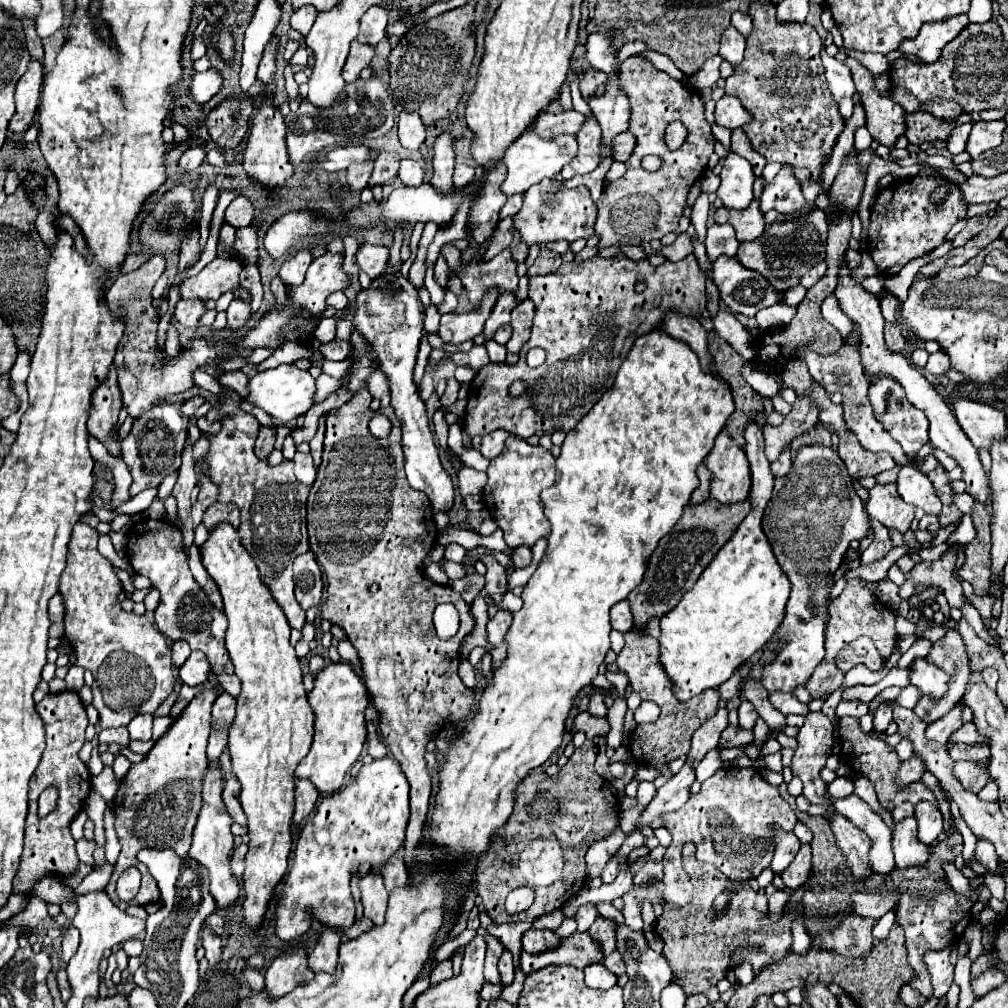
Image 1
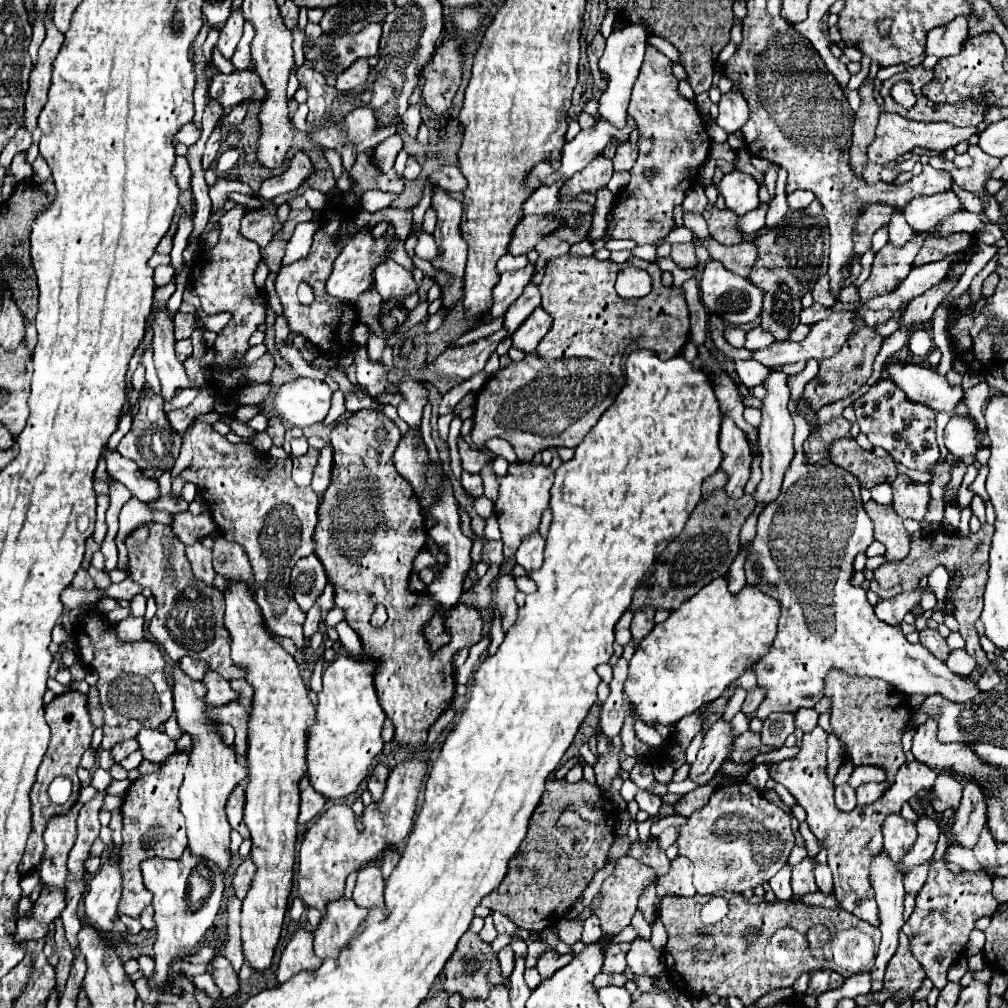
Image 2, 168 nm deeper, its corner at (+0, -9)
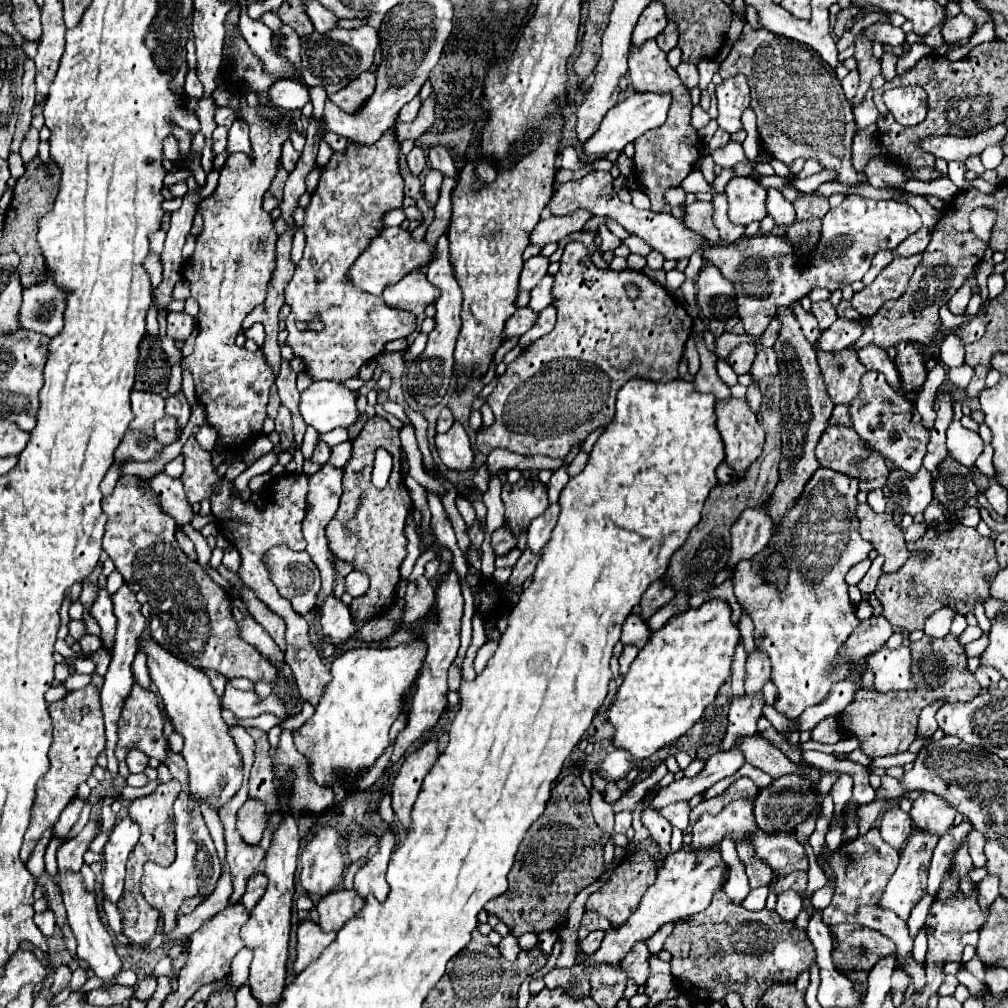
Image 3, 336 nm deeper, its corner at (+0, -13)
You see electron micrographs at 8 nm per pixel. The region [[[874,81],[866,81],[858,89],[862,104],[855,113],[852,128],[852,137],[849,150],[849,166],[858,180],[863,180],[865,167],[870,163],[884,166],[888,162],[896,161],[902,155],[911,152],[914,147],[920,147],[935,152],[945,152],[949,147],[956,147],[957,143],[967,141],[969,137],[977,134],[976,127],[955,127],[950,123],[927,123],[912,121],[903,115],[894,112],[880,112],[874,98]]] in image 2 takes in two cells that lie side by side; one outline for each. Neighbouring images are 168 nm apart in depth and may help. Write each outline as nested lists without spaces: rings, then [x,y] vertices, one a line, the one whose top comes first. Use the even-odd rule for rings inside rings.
[[[866,81],[858,89],[862,104],[855,113],[849,150],[849,166],[858,180],[863,180],[862,171],[869,164],[867,150],[874,142],[879,115],[881,115],[874,98],[875,86],[877,85],[874,81]]]
[[[882,112],[879,115],[878,126],[875,131],[874,142],[868,146],[868,160],[872,164],[884,166],[888,162],[896,161],[902,155],[911,152],[914,147],[920,147],[935,152],[945,152],[949,147],[956,147],[957,143],[967,141],[977,134],[976,127],[955,127],[950,123],[927,123],[912,121],[894,112]]]

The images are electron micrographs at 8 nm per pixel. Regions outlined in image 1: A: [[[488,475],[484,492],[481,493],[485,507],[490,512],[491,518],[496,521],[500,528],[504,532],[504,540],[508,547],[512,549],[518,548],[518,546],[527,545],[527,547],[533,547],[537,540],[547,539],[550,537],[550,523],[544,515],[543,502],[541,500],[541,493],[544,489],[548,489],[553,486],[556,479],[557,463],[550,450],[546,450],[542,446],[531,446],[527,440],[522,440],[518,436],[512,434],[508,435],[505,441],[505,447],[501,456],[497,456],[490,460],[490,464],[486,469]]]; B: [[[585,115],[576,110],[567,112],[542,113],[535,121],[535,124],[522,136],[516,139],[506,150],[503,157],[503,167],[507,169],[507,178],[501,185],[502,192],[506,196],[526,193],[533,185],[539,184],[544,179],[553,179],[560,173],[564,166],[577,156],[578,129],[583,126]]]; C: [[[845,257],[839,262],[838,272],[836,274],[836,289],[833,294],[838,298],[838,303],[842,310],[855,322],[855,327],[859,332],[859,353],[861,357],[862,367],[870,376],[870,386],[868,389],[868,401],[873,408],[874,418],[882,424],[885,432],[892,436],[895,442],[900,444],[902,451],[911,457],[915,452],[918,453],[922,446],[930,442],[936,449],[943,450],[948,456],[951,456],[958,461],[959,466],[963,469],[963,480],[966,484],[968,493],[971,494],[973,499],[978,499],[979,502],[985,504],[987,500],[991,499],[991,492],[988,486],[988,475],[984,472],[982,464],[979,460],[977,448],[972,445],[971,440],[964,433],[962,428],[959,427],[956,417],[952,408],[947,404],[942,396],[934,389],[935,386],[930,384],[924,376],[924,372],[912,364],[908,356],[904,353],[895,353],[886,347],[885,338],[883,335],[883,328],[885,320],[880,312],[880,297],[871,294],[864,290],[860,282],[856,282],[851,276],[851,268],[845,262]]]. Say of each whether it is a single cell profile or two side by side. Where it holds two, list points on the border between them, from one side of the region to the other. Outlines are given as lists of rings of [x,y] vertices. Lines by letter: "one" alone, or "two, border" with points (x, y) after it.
A: one
B: two, border (531, 128), (542, 138), (550, 138), (561, 133), (575, 134)
C: two, border (870, 377), (889, 375), (901, 386), (906, 399), (925, 416), (928, 422), (929, 441)

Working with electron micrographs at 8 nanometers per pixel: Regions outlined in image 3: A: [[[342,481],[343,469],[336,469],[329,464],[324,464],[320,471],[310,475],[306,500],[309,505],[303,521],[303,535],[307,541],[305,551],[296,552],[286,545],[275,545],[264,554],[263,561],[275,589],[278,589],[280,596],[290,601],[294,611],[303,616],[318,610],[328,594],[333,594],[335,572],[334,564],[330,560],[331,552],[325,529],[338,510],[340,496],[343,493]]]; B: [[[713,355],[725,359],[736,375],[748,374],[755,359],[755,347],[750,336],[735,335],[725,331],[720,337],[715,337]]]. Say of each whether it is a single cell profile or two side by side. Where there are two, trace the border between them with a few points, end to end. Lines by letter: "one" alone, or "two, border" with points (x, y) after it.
A: two, border (305, 550), (320, 573), (321, 584), (316, 598), (316, 609)
B: two, border (752, 344), (747, 341), (741, 341), (731, 349), (725, 358)

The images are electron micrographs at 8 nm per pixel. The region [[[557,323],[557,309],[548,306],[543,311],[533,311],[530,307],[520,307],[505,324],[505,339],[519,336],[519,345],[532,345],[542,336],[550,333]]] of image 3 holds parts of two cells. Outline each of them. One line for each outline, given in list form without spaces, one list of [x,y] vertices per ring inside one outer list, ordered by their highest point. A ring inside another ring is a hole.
[[[548,306],[543,311],[539,311],[539,317],[530,327],[530,330],[526,331],[524,335],[519,336],[519,345],[525,347],[532,345],[534,341],[537,341],[542,336],[546,336],[550,333],[557,323],[557,309],[554,306]]]
[[[530,307],[517,308],[516,312],[506,321],[505,339],[524,335],[536,323],[538,317],[539,312],[533,311]]]

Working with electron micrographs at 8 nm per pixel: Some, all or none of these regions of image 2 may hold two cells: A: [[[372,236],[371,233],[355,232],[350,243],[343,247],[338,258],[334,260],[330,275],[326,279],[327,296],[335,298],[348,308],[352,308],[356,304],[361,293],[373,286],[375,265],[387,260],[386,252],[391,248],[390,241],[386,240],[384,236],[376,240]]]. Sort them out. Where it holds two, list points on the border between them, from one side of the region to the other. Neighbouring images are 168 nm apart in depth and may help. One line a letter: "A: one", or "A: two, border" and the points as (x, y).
A: one

